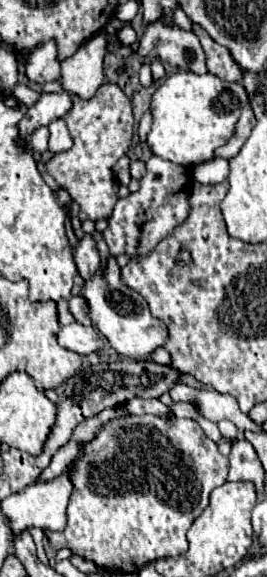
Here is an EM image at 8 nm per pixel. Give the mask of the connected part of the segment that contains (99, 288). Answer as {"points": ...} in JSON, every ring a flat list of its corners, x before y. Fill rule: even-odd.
{"points":[[108,255,106,265,100,267,98,273,94,277,90,277,90,281,84,281,80,297,86,301,88,317,92,319,96,329,110,341,110,345,120,355,142,361,142,359,148,359,156,347,164,345,164,341,168,337,166,325,162,321,158,321,156,317,152,317,148,303,140,293,136,293,134,289,130,289,128,285,122,283,120,267,118,267,114,255]]}

